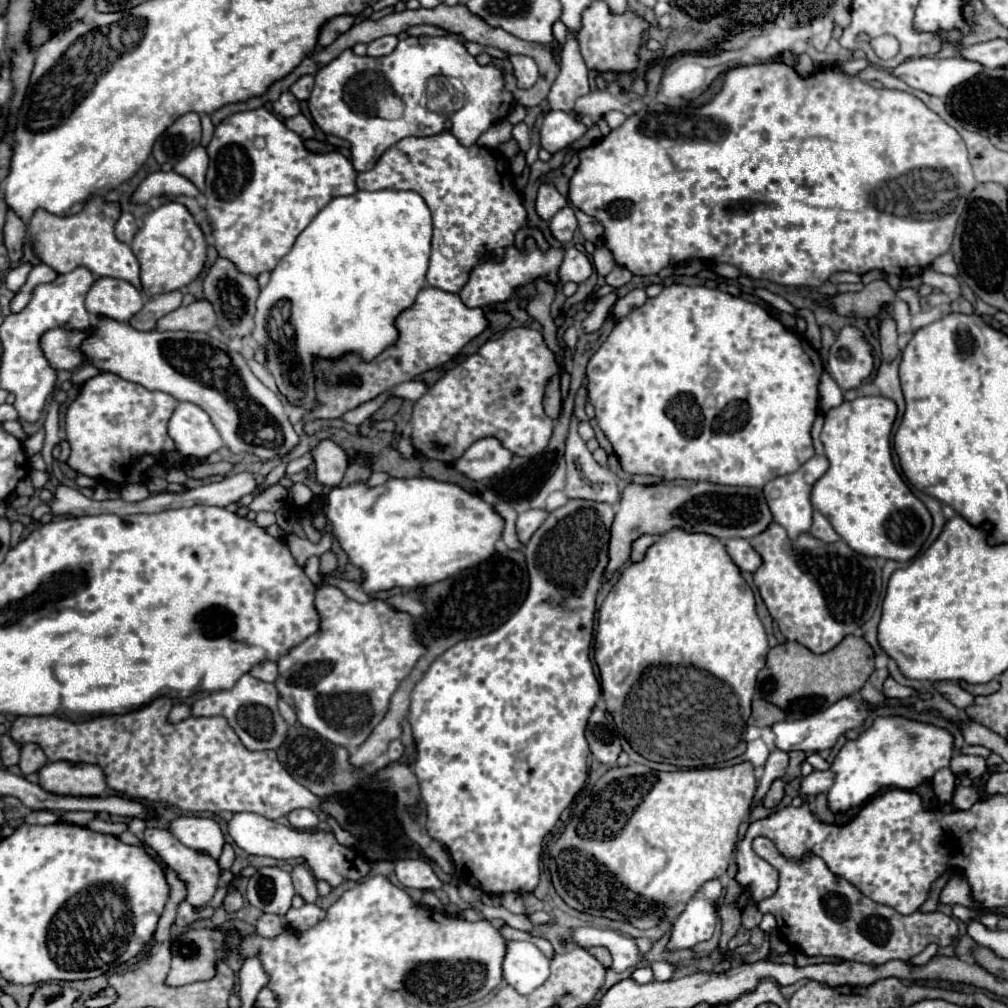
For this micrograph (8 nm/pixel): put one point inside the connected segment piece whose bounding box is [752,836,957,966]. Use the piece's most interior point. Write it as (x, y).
(819, 913)

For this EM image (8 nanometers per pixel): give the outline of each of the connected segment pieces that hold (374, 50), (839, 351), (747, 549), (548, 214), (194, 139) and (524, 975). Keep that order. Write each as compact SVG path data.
M383 36L383 38L377 38L377 40L373 40L373 42L367 44L367 56L375 56L375 58L387 56L387 54L391 54L391 52L395 50L397 42L399 42L397 36Z
M843 326L829 350L829 374L843 388L857 388L873 372L871 344L855 326Z
M739 538L727 540L727 554L745 572L755 572L763 562L759 552L755 552L755 548L751 548L749 540L739 540Z
M545 182L539 186L539 194L537 194L537 214L543 220L551 220L555 216L557 210L561 210L563 206L567 206L567 198L561 196L557 192L557 188L551 182Z
M187 112L177 118L155 142L153 156L159 164L177 164L195 146L201 144L201 120L199 114Z
M507 940L507 954L503 958L503 978L511 984L519 994L529 994L539 988L549 976L549 958L533 944L533 942L519 942Z

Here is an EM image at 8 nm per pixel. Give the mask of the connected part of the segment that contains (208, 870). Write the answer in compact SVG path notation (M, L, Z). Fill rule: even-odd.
M157 828L155 830L145 830L143 840L145 840L147 846L151 846L161 856L161 860L169 868L173 868L177 872L177 878L187 888L187 902L189 904L193 904L193 906L209 904L209 900L213 898L213 894L217 890L217 884L219 884L219 864L211 856L207 856L203 852L195 852L195 850L179 844L179 840L175 836L171 836L171 832L167 832L167 830L157 830Z

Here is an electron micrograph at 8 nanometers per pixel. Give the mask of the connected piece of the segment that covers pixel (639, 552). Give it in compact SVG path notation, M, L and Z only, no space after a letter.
M643 534L637 540L633 540L633 544L631 544L631 562L643 560L643 554L645 554L647 546L651 546L653 542L655 542L655 538L651 534Z

